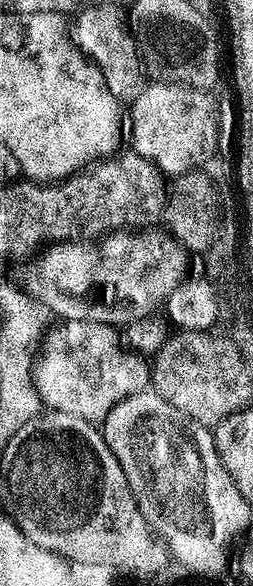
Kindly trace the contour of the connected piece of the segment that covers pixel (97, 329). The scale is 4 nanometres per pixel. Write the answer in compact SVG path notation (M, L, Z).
M67 320L60 326L47 337L40 364L32 372L37 395L49 409L101 422L124 398L147 391L151 369L146 366L139 372L134 369L135 357L126 354L123 337L115 325Z

